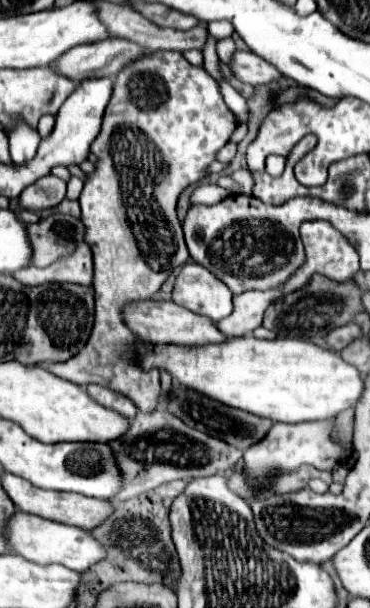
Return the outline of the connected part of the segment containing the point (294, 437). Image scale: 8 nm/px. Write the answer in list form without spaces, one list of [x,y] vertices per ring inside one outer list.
[[[315,421],[315,423],[297,423],[297,425],[275,423],[269,435],[261,443],[249,447],[243,455],[245,459],[243,475],[247,483],[255,489],[253,499],[271,497],[273,493],[267,491],[271,479],[283,473],[293,473],[301,465],[313,465],[317,469],[333,469],[339,463],[339,459],[343,459],[345,455],[345,447],[339,441],[335,441],[333,435],[335,435],[335,421]]]

